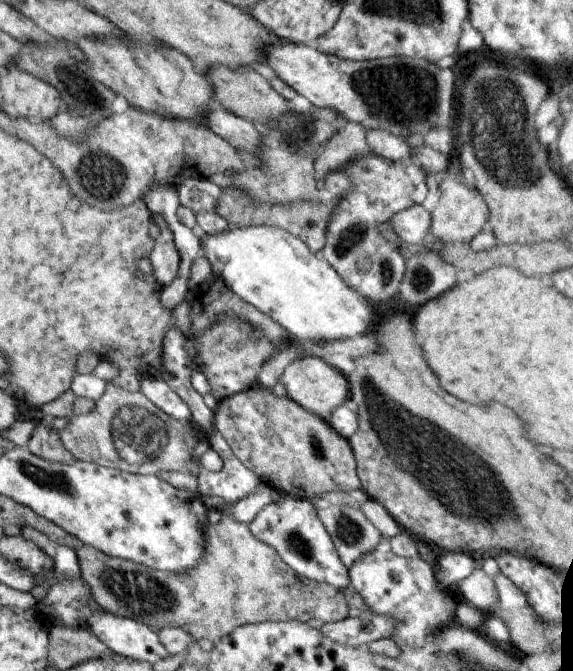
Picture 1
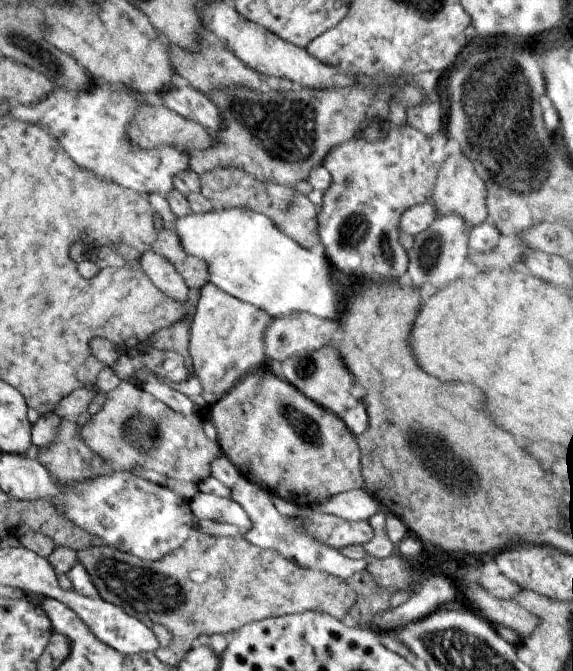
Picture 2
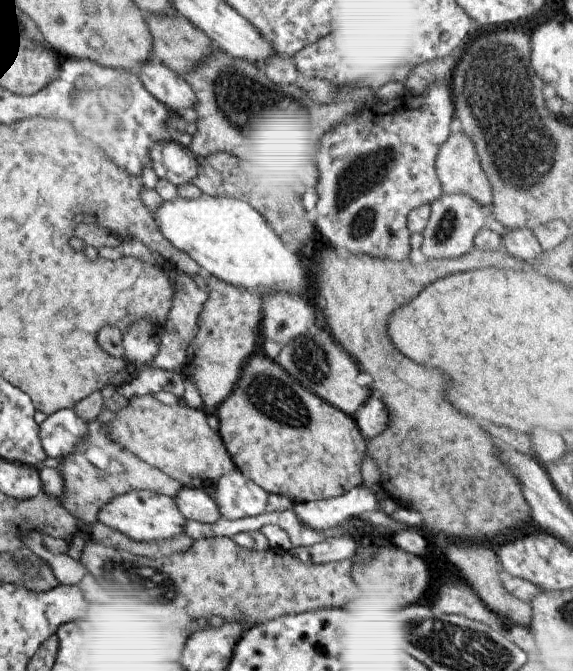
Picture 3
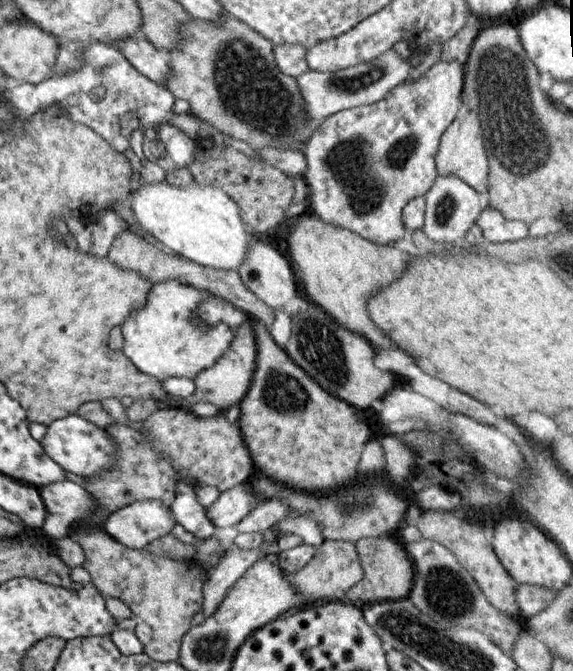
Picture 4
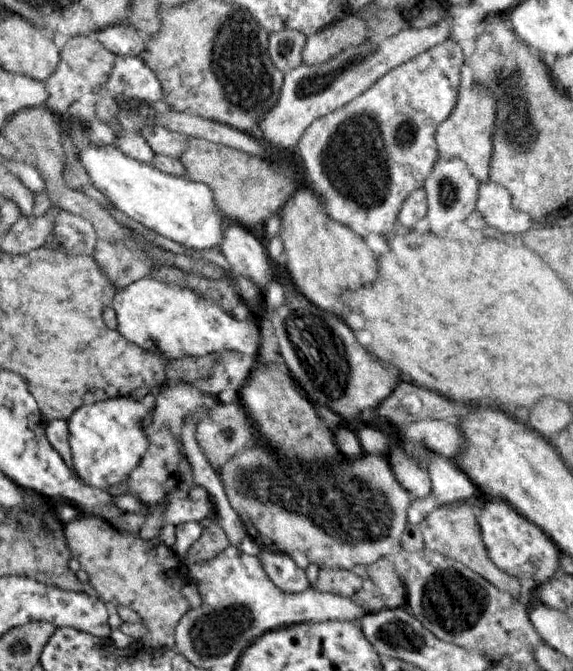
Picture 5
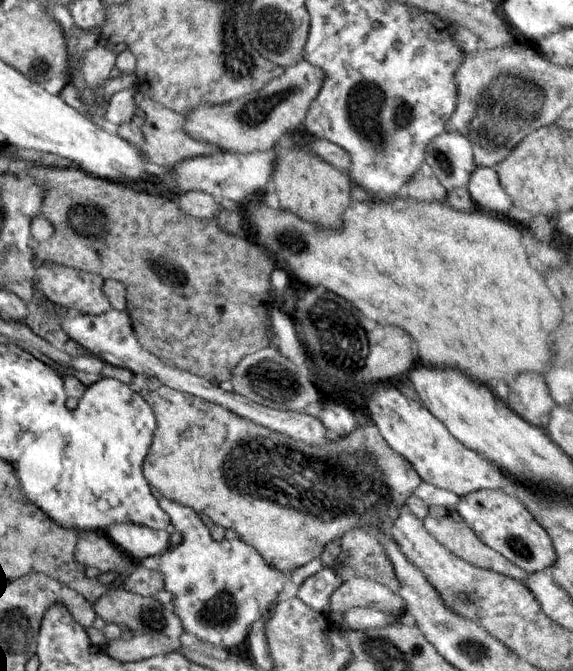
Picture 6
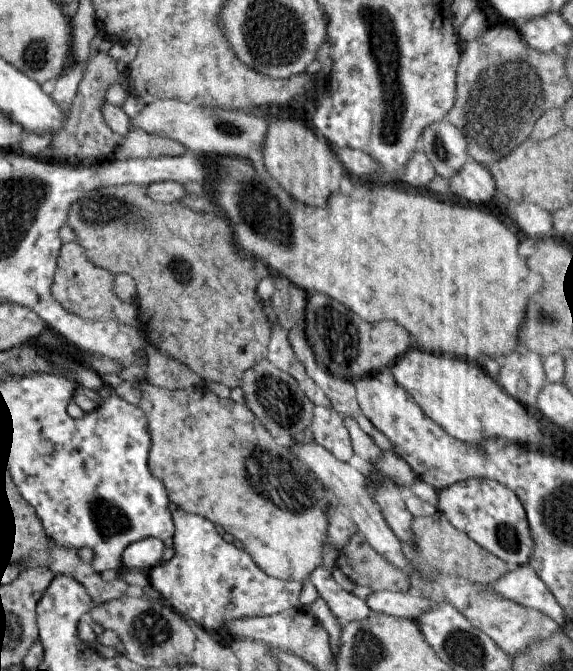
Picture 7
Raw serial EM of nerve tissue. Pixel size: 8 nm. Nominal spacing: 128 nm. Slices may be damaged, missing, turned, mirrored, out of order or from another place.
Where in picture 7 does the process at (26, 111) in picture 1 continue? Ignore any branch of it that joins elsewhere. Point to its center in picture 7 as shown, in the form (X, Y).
(32, 34)

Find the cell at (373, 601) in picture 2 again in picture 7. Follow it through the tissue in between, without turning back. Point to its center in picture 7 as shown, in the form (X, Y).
(358, 561)

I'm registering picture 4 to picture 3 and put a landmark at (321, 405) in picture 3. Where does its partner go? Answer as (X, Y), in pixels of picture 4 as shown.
(330, 400)

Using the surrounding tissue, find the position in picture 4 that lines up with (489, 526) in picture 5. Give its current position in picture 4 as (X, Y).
(491, 524)

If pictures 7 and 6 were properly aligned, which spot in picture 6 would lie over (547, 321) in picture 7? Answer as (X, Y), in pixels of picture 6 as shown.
(548, 325)

